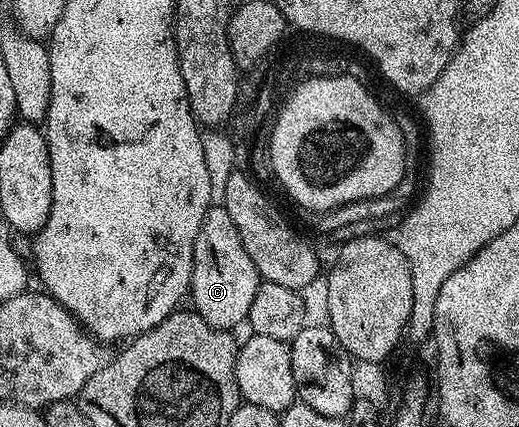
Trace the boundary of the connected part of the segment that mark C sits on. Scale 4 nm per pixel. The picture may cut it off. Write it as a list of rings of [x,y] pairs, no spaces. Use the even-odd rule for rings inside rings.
[[[210,206],[209,212],[203,217],[203,225],[199,225],[199,237],[195,237],[189,282],[192,310],[203,317],[207,325],[224,331],[237,329],[240,323],[242,326],[248,320],[251,301],[255,301],[257,286],[262,281],[255,269],[255,261],[251,261],[247,249],[243,249],[243,241],[239,241],[239,229],[235,229],[231,213],[227,213],[225,206]]]

